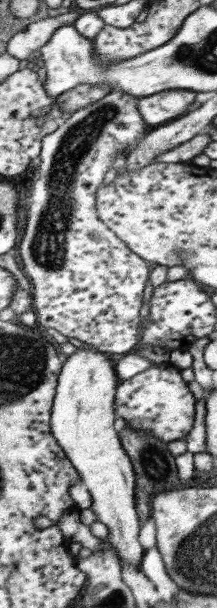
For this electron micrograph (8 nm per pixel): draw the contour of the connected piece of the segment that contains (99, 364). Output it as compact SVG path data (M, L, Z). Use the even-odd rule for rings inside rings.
M76 343L75 351L67 356L57 376L49 417L49 430L57 445L61 447L77 471L78 478L89 490L89 496L91 496L90 512L93 512L96 522L105 524L109 546L115 550L120 561L125 560L124 564L127 567L137 567L138 569L143 549L138 539L141 522L136 512L134 499L135 473L133 473L129 457L120 444L117 431L113 428L113 401L118 381L114 363L107 353L99 352L84 343Z

